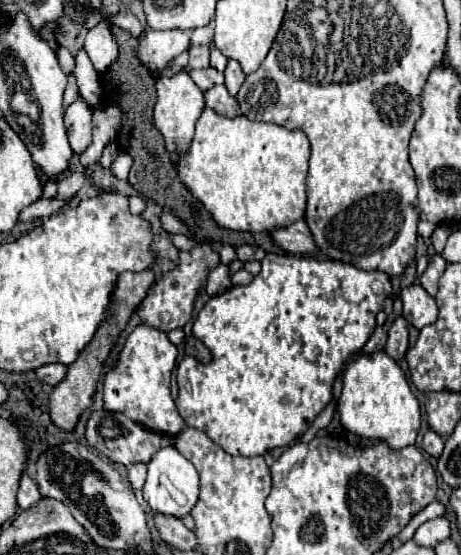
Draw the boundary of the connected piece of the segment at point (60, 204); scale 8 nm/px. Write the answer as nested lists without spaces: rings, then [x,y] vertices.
[[[58,196],[54,198],[40,198],[36,204],[28,206],[24,212],[20,212],[20,222],[26,220],[34,220],[34,218],[44,218],[44,216],[52,216],[54,212],[62,210],[64,206],[68,206],[72,200],[62,200]]]

